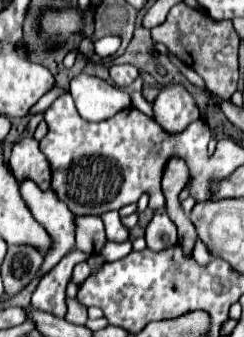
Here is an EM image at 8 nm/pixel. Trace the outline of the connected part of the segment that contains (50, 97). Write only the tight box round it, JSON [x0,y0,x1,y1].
[30,87,67,114]

